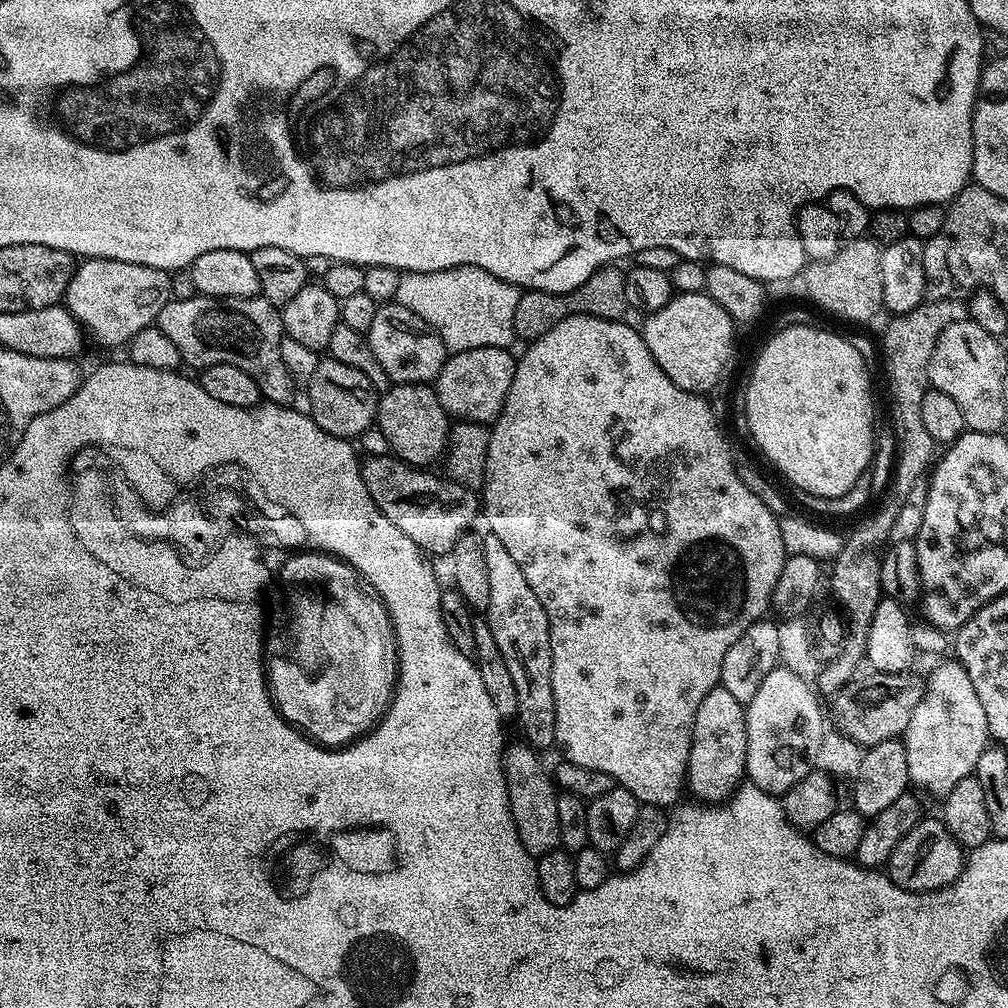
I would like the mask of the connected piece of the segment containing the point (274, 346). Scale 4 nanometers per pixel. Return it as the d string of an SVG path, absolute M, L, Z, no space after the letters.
M201 296L185 300L169 300L158 314L155 327L173 342L178 350L181 361L187 363L193 370L206 366L218 366L218 362L226 362L230 366L238 366L258 382L261 397L267 403L288 406L293 403L298 385L293 380L290 370L286 370L286 362L282 362L282 338L284 335L284 321L282 312L275 304L265 300L263 296L251 296L245 300L218 300L214 296Z

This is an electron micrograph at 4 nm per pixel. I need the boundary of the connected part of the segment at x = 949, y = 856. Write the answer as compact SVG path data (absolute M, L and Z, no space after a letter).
M943 819L924 820L921 824L913 823L902 842L894 846L886 865L886 875L907 892L937 892L959 878L965 859L965 849L952 837Z

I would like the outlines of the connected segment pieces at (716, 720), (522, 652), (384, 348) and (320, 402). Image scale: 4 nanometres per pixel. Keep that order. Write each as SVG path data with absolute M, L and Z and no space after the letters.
M717 686L702 698L698 705L698 714L694 714L692 727L692 745L688 759L687 791L693 792L700 802L718 802L723 798L731 797L740 787L746 776L746 708L730 694L730 690Z
M491 534L484 536L486 550L486 575L490 577L490 602L486 609L486 619L494 636L502 657L506 660L507 669L514 678L517 690L517 710L515 717L520 718L520 728L524 731L523 739L531 747L543 750L556 744L555 738L555 706L554 690L551 689L551 646L550 626L546 618L546 610L542 610L542 602L538 602L538 594L530 590L530 582L522 575L522 566L514 562L514 558L502 546L501 540Z
M395 302L381 304L374 314L374 322L366 334L370 350L374 350L374 358L382 362L382 370L390 374L397 384L431 385L449 358L449 350L438 338L438 334L418 314L406 310L406 306Z
M321 358L314 378L306 385L308 404L313 422L335 436L359 438L368 428L373 427L376 418L376 387L366 374L331 358Z

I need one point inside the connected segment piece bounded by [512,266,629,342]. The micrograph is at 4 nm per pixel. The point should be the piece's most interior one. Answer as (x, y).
(603, 295)

